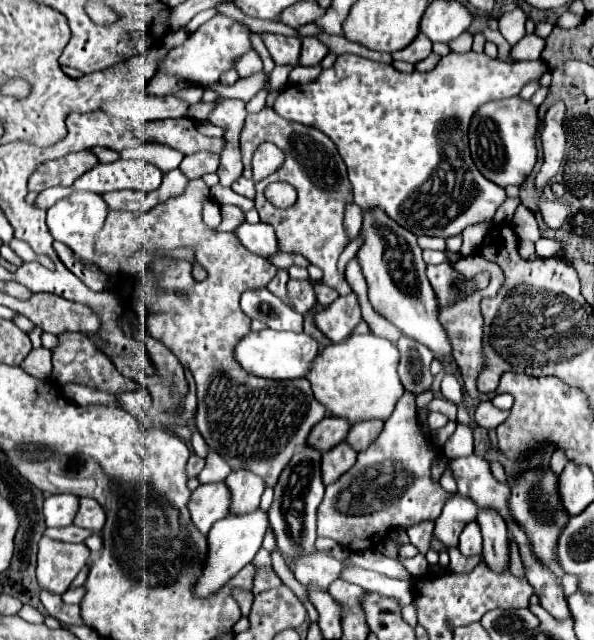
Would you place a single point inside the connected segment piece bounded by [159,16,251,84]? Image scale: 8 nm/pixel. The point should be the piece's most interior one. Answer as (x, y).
(209, 51)

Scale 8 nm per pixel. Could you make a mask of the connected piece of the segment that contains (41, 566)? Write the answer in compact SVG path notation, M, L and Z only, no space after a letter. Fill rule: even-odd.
M43 536L37 554L37 582L43 590L63 594L89 562L89 548L85 544L67 544Z

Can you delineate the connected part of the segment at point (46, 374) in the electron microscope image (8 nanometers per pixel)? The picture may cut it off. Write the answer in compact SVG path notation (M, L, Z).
M45 348L31 350L29 356L23 360L21 368L39 380L45 380L45 382L51 380L51 352Z

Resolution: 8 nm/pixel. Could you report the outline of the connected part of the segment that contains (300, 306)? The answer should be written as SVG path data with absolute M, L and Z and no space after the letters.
M289 280L289 282L287 282L287 298L289 298L289 306L291 306L295 312L305 314L305 312L311 310L311 306L315 304L313 284L311 284L311 282Z

